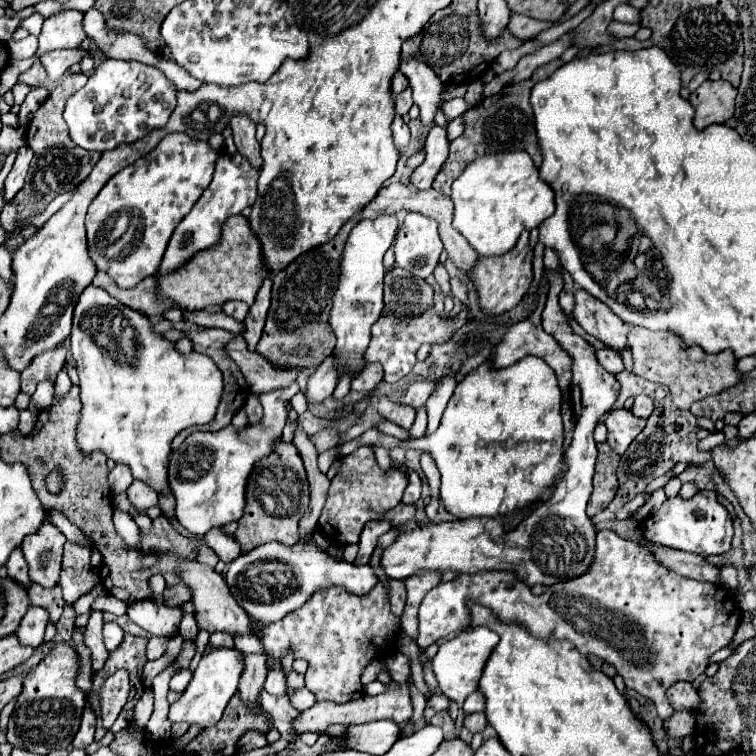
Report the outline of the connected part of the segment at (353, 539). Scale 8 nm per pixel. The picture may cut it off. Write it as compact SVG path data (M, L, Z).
M359 446L355 452L341 458L341 468L331 480L329 496L319 518L319 526L333 542L357 544L363 524L375 520L385 510L395 508L401 502L405 486L407 486L405 466L391 466L389 470L383 470L377 464L373 446Z

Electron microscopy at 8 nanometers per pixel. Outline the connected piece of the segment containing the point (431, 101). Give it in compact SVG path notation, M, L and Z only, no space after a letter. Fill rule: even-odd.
M413 58L413 60L401 62L399 70L409 80L409 86L413 90L413 102L421 110L423 126L431 124L439 106L441 106L441 102L443 102L443 94L445 94L447 86L441 84L439 76L421 60Z

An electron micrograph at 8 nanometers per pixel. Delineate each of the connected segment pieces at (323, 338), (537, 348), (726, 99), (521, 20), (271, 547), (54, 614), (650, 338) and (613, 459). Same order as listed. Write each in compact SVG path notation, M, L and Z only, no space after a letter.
M357 218L347 220L347 224L341 226L333 240L301 254L297 260L293 260L293 264L273 274L271 308L263 336L257 346L257 352L273 364L309 368L321 364L333 352L335 336L329 328L329 308L341 274L343 248L355 224Z
M539 312L531 314L527 320L517 322L517 324L513 324L513 326L509 328L509 332L507 332L505 338L503 338L503 342L501 342L501 344L497 346L497 350L495 350L493 366L495 366L495 368L507 368L507 366L519 362L523 356L539 356L539 358L543 358L543 360L555 370L555 374L557 374L557 378L559 378L561 390L567 390L567 388L569 388L569 384L571 384L571 364L573 364L573 360L571 360L569 352L565 352L565 350L561 348L561 344L557 344L557 340L553 340L553 336L549 336L549 334L543 330Z
M707 80L695 92L691 92L689 102L695 108L693 124L701 130L715 122L725 122L735 114L737 88L727 80Z
M513 14L511 22L509 22L509 32L513 32L513 36L519 36L521 42L537 36L541 30L549 28L551 24L555 22L543 22L543 20L533 20L533 18L527 18L527 16L521 16L521 14Z
M315 532L309 534L309 540L299 540L297 544L293 544L293 548L269 542L265 546L253 548L253 552L241 554L229 564L225 578L231 594L235 596L239 606L249 612L251 618L263 624L271 624L281 620L285 614L301 608L321 588L343 586L347 592L363 596L377 584L377 576L369 564L359 566L353 562L337 560L315 544L313 534Z
M31 584L29 600L33 606L47 608L51 622L59 620L59 616L63 612L63 594L61 594L59 584L57 584L57 588L41 588L39 584Z
M629 326L627 344L633 352L633 374L667 386L675 406L681 410L689 410L693 402L699 402L705 396L717 396L717 392L731 388L743 376L737 370L737 358L733 352L719 352L713 356L703 348L681 348L681 338L669 330L653 332L641 326Z
M597 444L599 456L595 466L595 480L593 480L593 494L589 498L587 514L595 516L597 512L605 510L613 496L617 494L617 464L619 454L615 454L609 444Z

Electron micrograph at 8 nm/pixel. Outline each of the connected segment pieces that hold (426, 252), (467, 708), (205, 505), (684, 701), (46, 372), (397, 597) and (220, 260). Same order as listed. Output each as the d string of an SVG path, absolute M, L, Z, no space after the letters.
M409 212L395 240L395 264L409 270L417 278L427 278L439 264L443 244L439 240L437 222L419 212Z
M475 690L471 696L467 696L463 704L463 712L471 714L471 712L483 712L483 710L485 710L485 696L481 696L481 692Z
M293 382L289 388L261 394L261 404L265 410L261 424L247 424L245 428L235 428L229 424L217 432L193 432L171 454L169 486L177 500L175 514L183 528L195 536L203 536L207 528L225 526L243 516L249 472L253 472L253 464L269 456L269 452L273 452L273 444L281 440L281 432L287 424L285 402L297 392L299 384Z
M677 682L667 690L667 698L673 704L675 710L685 710L685 708L695 708L699 704L697 690L693 688L691 682Z
M61 342L57 346L57 350L49 350L43 352L41 356L35 356L35 360L31 360L29 368L25 368L21 372L21 392L33 394L35 386L39 380L45 380L45 376L49 380L55 380L57 372L61 370L61 366L65 364L65 356L67 356L67 346L65 342Z
M391 580L389 582L389 602L391 602L391 612L395 616L401 616L405 608L405 584L401 580Z
M237 214L223 224L223 236L213 248L199 252L181 270L159 276L159 290L177 306L189 310L203 310L205 306L225 304L229 300L241 300L251 306L263 280L271 274L273 272L265 268L265 258L261 256L261 242L253 236L253 230L249 230L249 220L243 214Z

